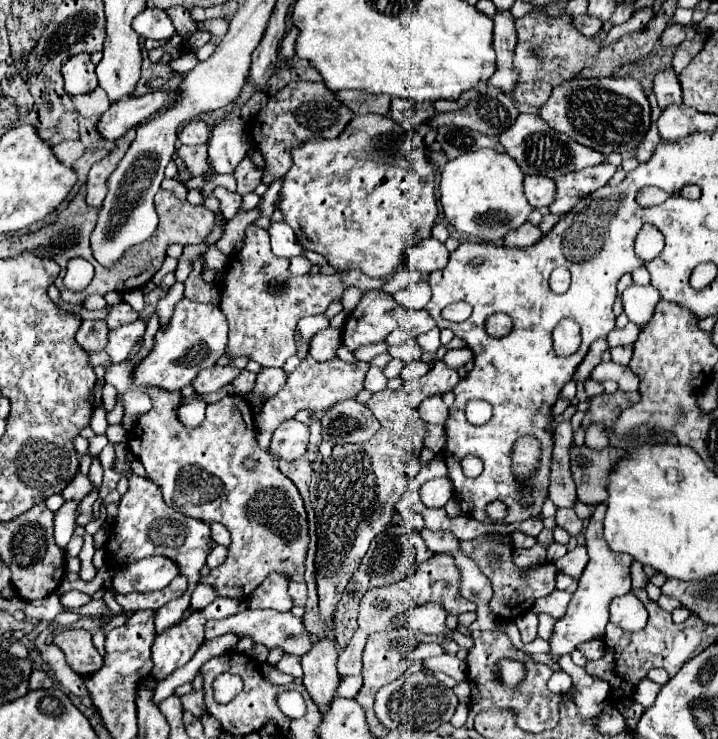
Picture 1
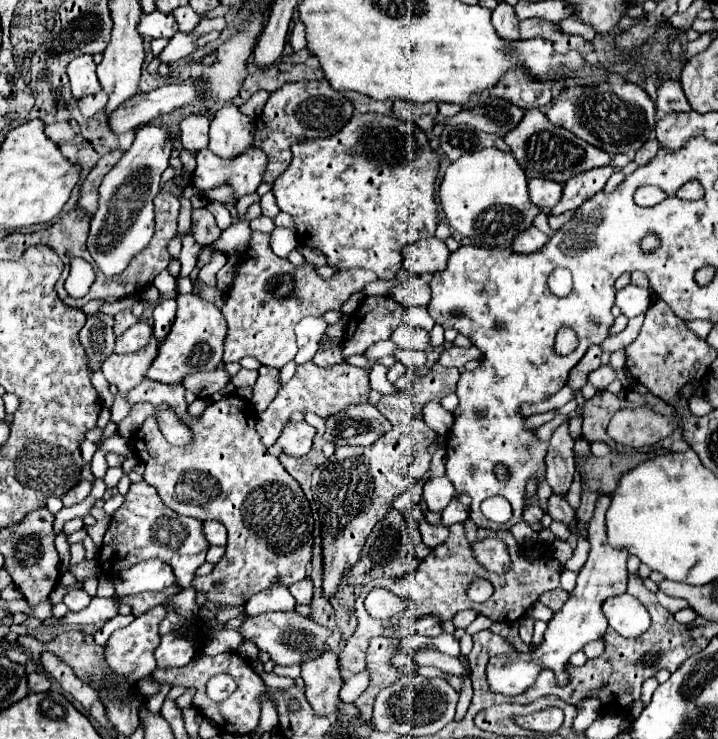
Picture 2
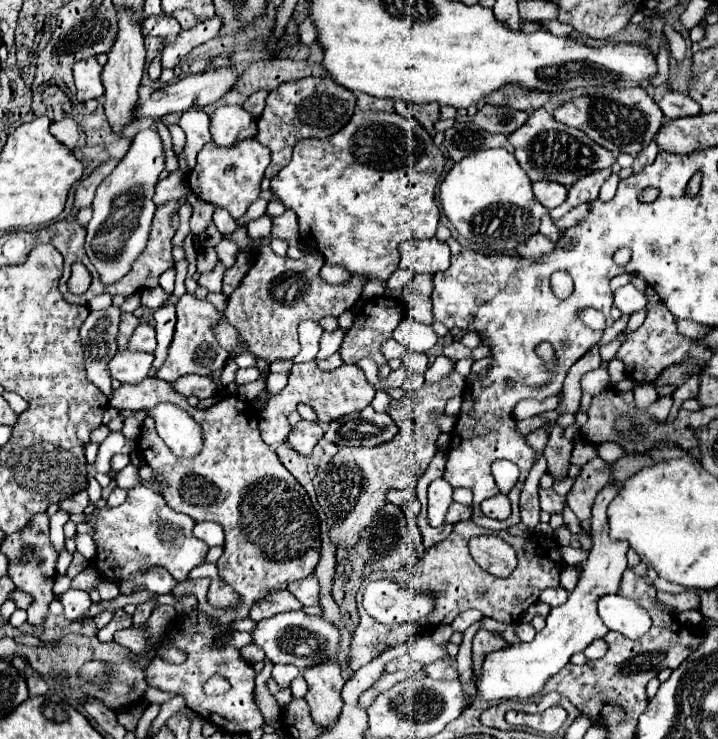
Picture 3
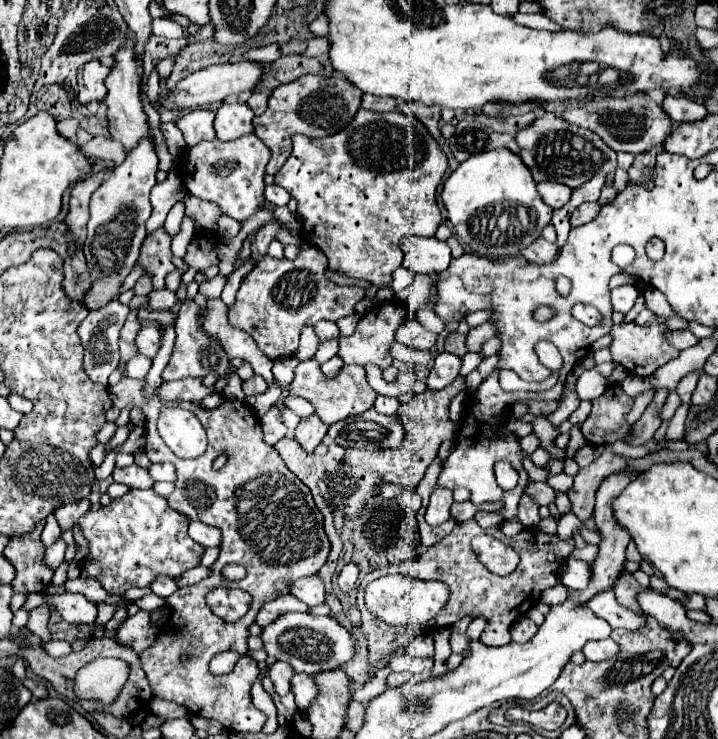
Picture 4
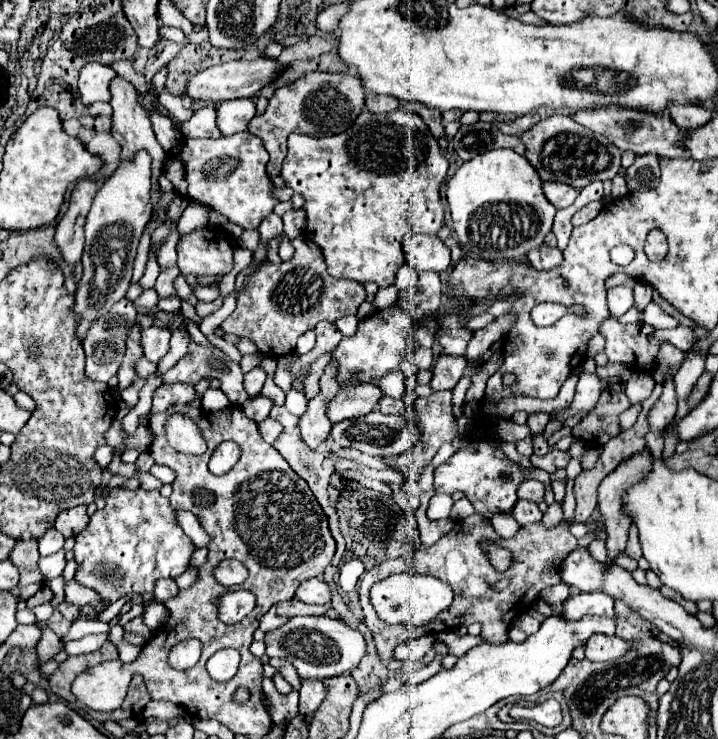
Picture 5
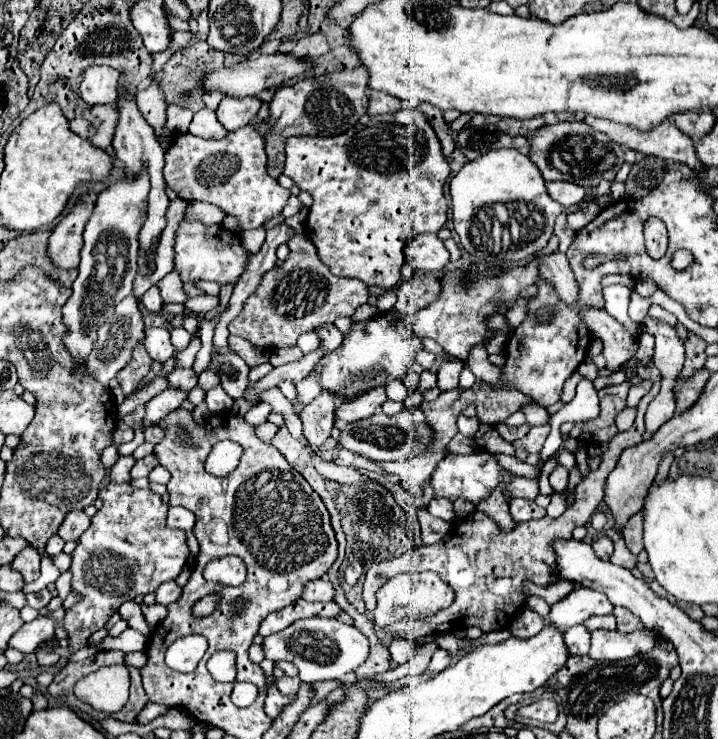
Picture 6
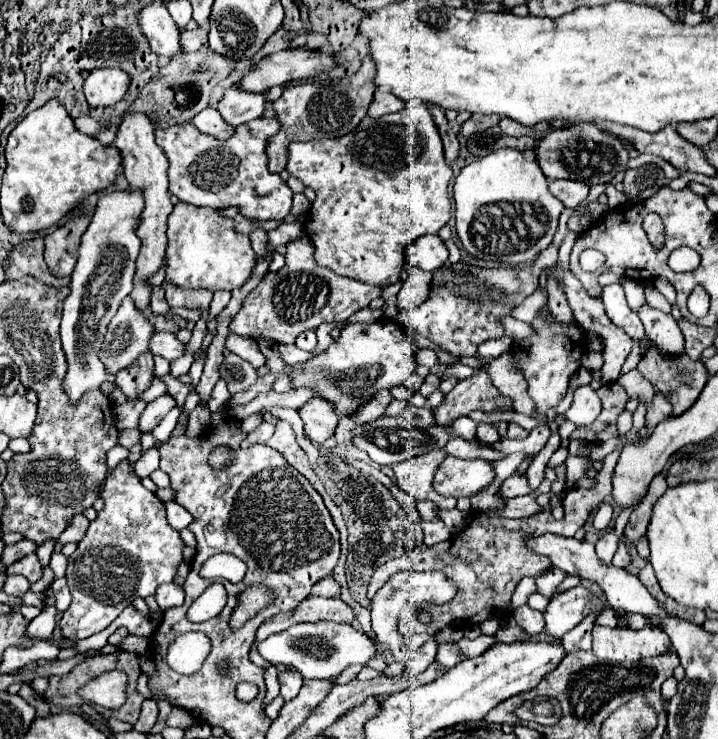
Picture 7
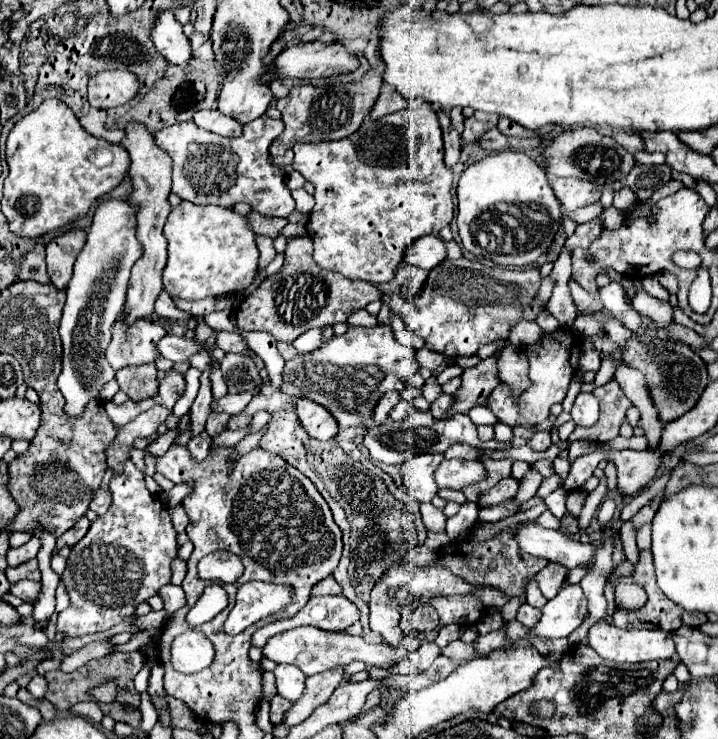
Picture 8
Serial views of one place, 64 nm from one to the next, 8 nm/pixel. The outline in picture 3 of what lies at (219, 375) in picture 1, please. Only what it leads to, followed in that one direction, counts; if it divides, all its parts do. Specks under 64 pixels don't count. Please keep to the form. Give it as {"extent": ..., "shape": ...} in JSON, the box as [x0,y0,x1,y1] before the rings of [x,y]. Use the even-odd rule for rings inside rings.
{"extent":[172,376,222,398],"shape":[[[182,376],[172,384],[174,390],[178,390],[182,396],[196,396],[196,398],[210,398],[216,396],[222,390],[222,382],[216,380],[214,376]]]}

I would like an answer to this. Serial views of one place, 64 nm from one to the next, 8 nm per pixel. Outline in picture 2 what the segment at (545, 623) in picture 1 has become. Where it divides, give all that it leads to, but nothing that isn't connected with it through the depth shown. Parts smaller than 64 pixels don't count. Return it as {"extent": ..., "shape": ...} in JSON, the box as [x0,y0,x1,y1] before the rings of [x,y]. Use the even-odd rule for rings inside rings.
{"extent":[526,604,553,622],"shape":[[[533,604],[526,612],[526,615],[534,619],[540,619],[544,620],[544,622],[548,622],[548,620],[553,617],[553,612],[546,606]]]}

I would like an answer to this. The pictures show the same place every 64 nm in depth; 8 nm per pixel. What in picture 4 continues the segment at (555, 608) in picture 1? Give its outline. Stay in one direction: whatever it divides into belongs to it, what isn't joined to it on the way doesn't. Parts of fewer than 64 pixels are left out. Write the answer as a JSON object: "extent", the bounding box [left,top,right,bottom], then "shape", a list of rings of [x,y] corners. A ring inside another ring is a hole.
{"extent":[544,584,568,606],"shape":[[[556,584],[548,590],[544,590],[544,602],[548,606],[556,606],[556,604],[562,604],[564,600],[568,598],[568,588],[564,588],[562,584]]]}

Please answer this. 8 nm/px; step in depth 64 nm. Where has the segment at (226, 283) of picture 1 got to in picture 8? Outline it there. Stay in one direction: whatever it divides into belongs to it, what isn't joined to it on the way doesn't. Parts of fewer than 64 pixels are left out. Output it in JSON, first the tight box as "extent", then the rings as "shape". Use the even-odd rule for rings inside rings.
{"extent":[236,236,382,342],"shape":[[[308,236],[290,238],[286,250],[288,256],[284,266],[274,276],[264,278],[264,282],[236,310],[236,324],[240,330],[262,330],[276,340],[294,342],[310,328],[346,322],[352,312],[366,308],[372,300],[380,300],[382,292],[376,286],[322,270],[312,258],[312,240]]]}

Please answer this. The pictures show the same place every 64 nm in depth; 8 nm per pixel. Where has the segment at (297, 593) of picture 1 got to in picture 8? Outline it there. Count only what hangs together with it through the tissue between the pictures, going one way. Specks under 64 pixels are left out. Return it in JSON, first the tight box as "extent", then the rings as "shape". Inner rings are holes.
{"extent":[312,576,342,596],"shape":[[[332,576],[324,578],[320,584],[316,584],[316,586],[312,588],[312,596],[328,596],[328,594],[342,594],[340,584],[338,584]]]}

